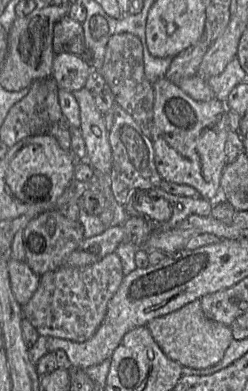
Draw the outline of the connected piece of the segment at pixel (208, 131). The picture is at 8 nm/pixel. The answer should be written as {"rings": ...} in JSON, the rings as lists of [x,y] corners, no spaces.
{"rings":[[[165,77],[154,84],[152,143],[155,165],[162,179],[194,187],[200,196],[215,203],[221,189],[220,182],[226,166],[228,108],[214,98],[195,101],[179,86]]]}

